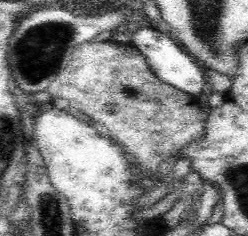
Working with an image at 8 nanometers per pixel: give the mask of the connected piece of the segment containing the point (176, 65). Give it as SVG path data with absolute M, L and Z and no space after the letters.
M149 26L140 28L131 35L131 43L146 57L149 67L163 83L195 97L203 93L203 87L208 80L203 66L183 51L166 30Z

